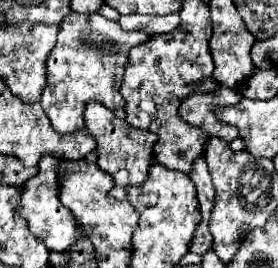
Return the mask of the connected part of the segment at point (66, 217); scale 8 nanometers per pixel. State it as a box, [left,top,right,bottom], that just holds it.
[18,155,88,251]

